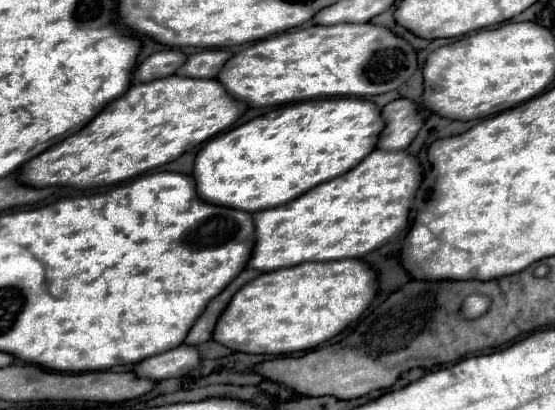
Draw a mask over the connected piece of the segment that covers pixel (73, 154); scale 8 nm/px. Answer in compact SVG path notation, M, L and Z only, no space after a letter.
M168 76L134 84L124 96L108 102L80 132L20 166L18 182L30 188L68 186L78 190L120 184L176 160L186 150L226 130L242 116L244 108L224 92L218 80Z

